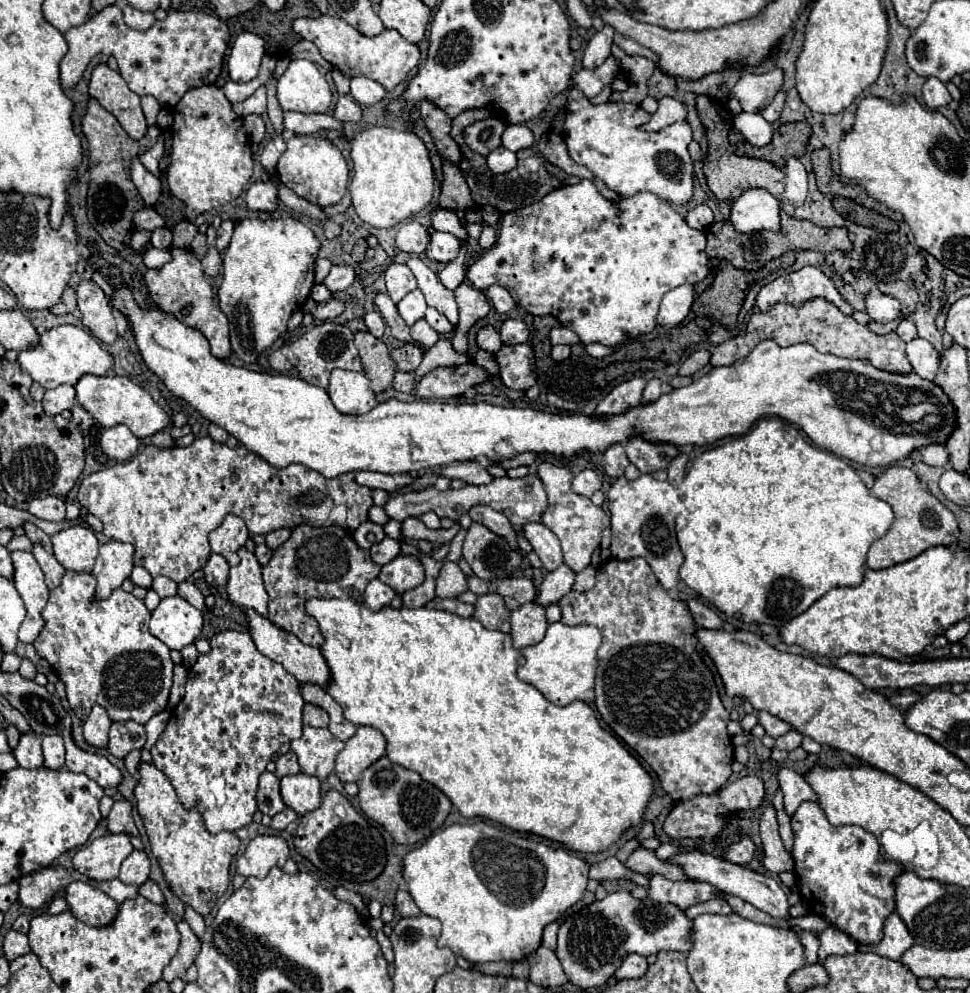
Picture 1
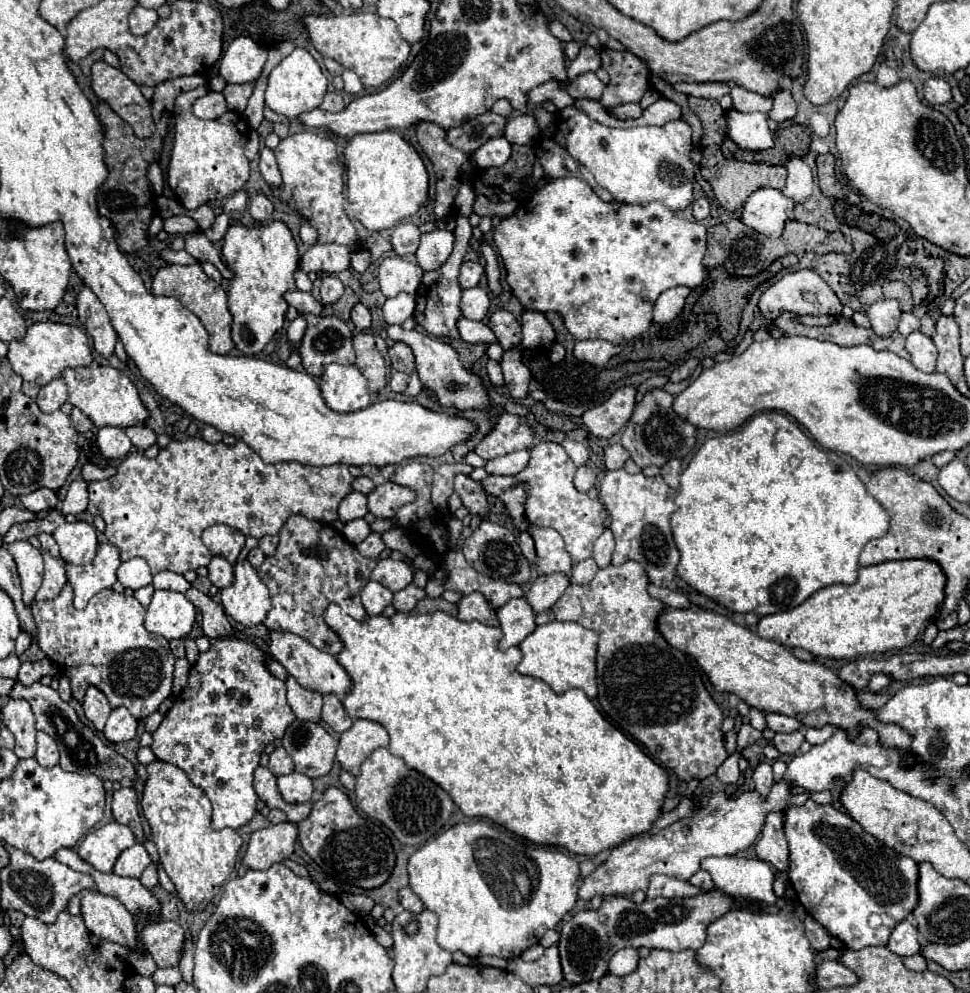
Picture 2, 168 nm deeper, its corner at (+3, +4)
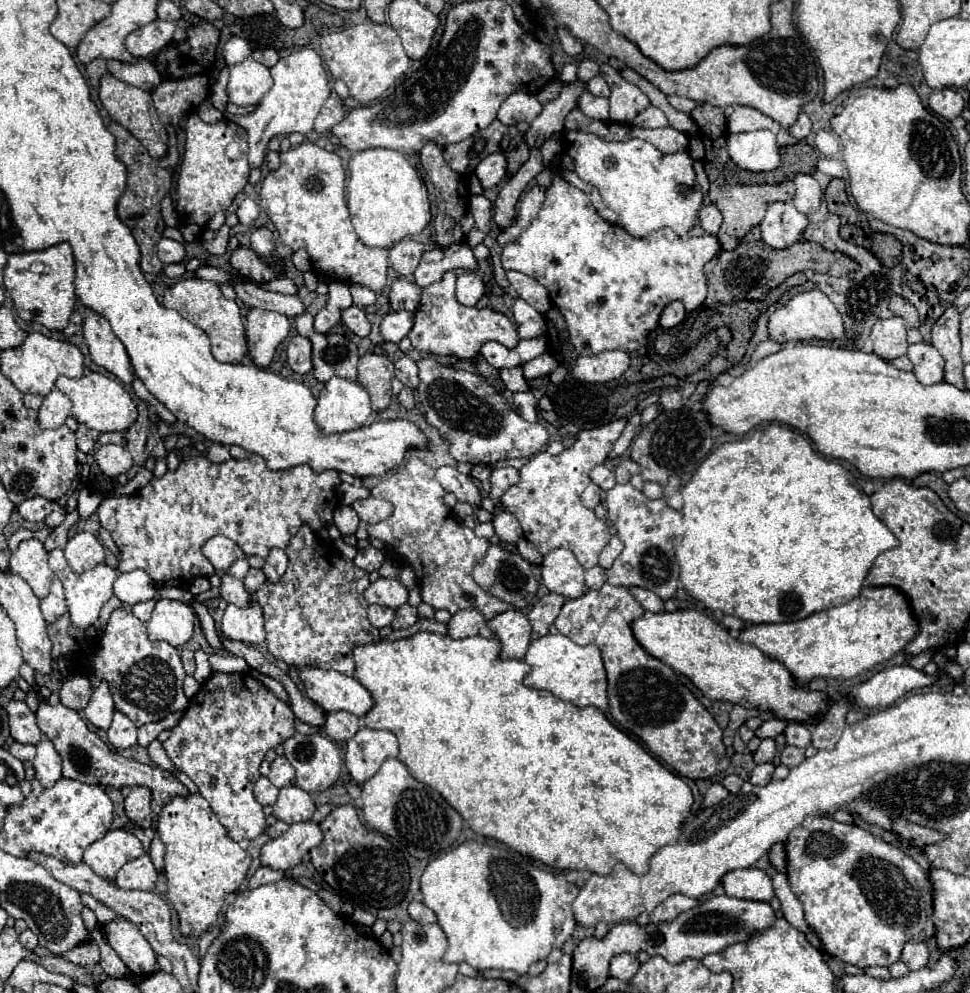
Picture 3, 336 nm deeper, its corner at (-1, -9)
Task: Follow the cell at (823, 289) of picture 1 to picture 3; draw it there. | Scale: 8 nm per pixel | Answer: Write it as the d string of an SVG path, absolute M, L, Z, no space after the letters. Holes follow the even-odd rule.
M809 290L809 292L803 292L791 298L783 308L779 308L769 318L769 336L771 340L779 344L801 342L801 340L811 340L811 338L837 340L837 338L843 338L843 320L837 308L831 304L831 300L821 290Z

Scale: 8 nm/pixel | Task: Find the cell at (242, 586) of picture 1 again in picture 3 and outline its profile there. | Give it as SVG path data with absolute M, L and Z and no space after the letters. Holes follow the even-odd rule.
M253 600L249 608L237 608L229 604L221 620L221 634L227 636L229 640L239 640L243 644L253 644L253 646L263 644L265 628L257 600Z

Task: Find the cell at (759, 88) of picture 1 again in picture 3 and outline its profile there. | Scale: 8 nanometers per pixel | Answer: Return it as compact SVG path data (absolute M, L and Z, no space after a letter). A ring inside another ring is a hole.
M737 106L733 110L733 114L727 118L727 130L729 132L753 132L753 130L761 130L761 128L771 128L775 122L761 114L755 108L749 106Z

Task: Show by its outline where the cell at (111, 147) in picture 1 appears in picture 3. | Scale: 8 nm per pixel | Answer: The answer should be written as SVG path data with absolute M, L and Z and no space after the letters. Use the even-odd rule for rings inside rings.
M115 122L109 126L109 130L117 138L117 148L115 148L117 158L129 168L129 188L127 188L127 192L119 200L117 214L133 230L133 236L137 238L137 242L141 246L141 270L159 274L163 270L163 264L157 258L157 230L159 230L159 238L161 238L163 230L165 230L165 224L161 220L161 200L171 190L173 170L175 170L175 166L179 162L175 136L171 136L169 154L167 156L151 158L149 152L145 150L145 146L141 146L139 140L129 130L125 130L123 126L119 126Z

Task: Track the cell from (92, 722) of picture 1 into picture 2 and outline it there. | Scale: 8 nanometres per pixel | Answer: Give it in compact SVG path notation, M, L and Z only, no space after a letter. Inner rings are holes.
M89 687L87 693L85 693L83 709L85 709L85 717L89 719L89 723L91 723L97 731L103 731L105 721L107 721L109 713L111 713L111 707L109 707L105 695L103 695L99 689Z

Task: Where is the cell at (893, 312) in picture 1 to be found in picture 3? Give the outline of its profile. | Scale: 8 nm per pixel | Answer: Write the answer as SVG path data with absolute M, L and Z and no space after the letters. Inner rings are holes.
M901 318L879 320L871 330L873 352L883 360L895 360L907 352L907 328Z

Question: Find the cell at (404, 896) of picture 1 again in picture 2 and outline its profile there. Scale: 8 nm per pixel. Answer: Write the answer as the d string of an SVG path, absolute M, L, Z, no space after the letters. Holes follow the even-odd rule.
M403 887L403 889L399 891L399 901L401 901L401 905L403 905L405 911L411 911L411 913L419 913L419 911L423 911L423 903L421 903L421 899L419 899L409 887Z

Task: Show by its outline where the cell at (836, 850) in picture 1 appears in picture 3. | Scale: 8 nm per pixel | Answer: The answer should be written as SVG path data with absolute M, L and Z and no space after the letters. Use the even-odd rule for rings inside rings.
M807 816L803 824L789 834L785 850L791 890L801 900L805 920L819 936L825 954L859 968L891 966L901 958L901 950L907 942L925 942L935 934L933 894L927 872L905 850L899 854L899 846L859 826L839 824L827 816Z

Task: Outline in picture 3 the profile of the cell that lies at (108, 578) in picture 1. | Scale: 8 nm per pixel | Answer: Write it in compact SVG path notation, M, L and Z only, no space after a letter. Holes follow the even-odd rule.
M51 550L49 552L49 566L51 570L55 572L55 576L63 582L63 588L65 588L65 596L67 596L67 608L69 608L69 616L71 616L71 624L75 628L87 628L91 626L97 618L99 618L99 612L103 608L103 604L113 596L113 582L117 578L117 570L109 568L107 564L99 564L83 574L77 574L69 568L69 564L65 562L61 550Z

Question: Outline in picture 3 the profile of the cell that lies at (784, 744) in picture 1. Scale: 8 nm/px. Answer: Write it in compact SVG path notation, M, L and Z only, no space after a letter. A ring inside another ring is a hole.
M785 746L785 750L781 752L781 764L785 764L787 768L795 768L805 760L805 750L797 748L797 746Z

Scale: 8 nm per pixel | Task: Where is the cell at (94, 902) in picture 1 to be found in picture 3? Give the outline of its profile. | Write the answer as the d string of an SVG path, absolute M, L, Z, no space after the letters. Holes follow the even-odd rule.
M121 918L117 922L105 924L105 930L111 948L125 962L131 974L149 976L157 970L157 954L133 922Z

